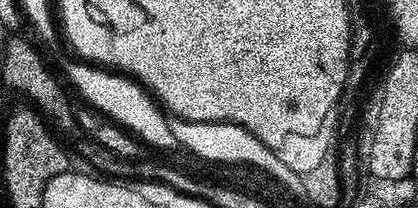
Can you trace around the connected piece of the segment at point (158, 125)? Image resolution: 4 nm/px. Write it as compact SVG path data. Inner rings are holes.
M72 58L65 59L65 76L68 83L71 86L73 84L92 109L135 135L147 146L149 144L161 150L175 150L178 147L168 115L138 81L113 70L106 70L81 60L76 61Z

